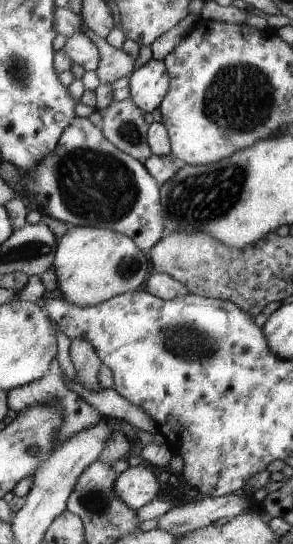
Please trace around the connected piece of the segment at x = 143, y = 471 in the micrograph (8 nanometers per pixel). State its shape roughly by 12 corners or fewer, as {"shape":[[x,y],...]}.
{"shape":[[146,466],[119,474],[114,492],[138,511],[156,498],[156,476]]}

